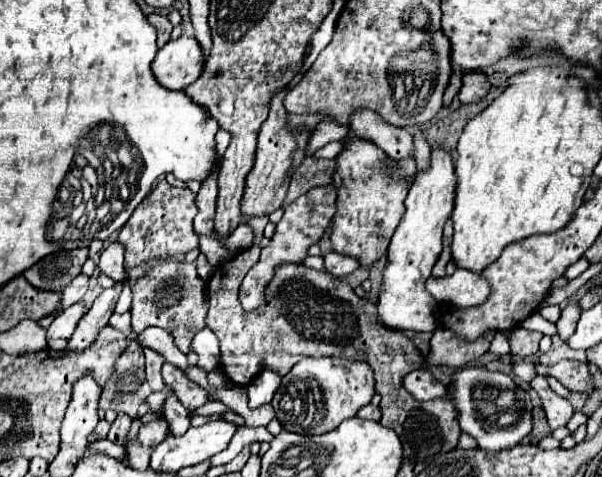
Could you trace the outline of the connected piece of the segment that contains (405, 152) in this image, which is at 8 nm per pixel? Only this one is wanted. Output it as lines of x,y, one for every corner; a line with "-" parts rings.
357,108
351,114
349,128
377,146
381,146
391,158
401,158
401,156
411,156
413,154
413,138
405,128
393,126
383,120
381,114
377,114
371,108

